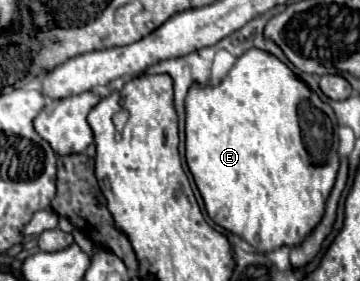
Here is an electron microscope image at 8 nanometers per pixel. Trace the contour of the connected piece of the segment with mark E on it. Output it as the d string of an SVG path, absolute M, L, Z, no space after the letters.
M256 48L246 50L228 76L218 84L218 86L192 86L188 96L186 96L186 162L192 172L192 178L200 190L200 196L204 200L204 208L210 216L210 220L224 230L240 236L246 240L256 252L270 254L278 248L296 248L304 242L304 238L320 224L324 210L326 210L326 200L334 188L338 168L340 168L340 156L338 156L338 144L336 144L336 116L328 104L324 104L284 62L278 58L260 52Z

